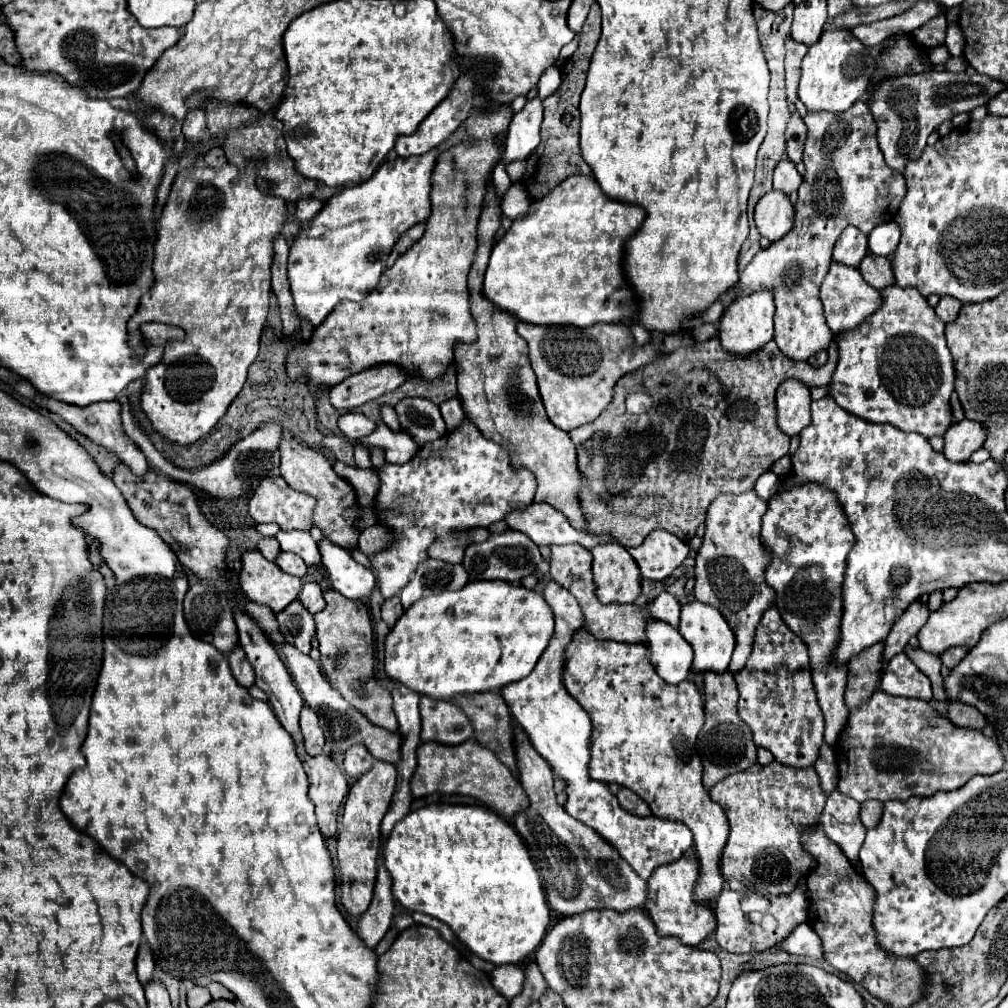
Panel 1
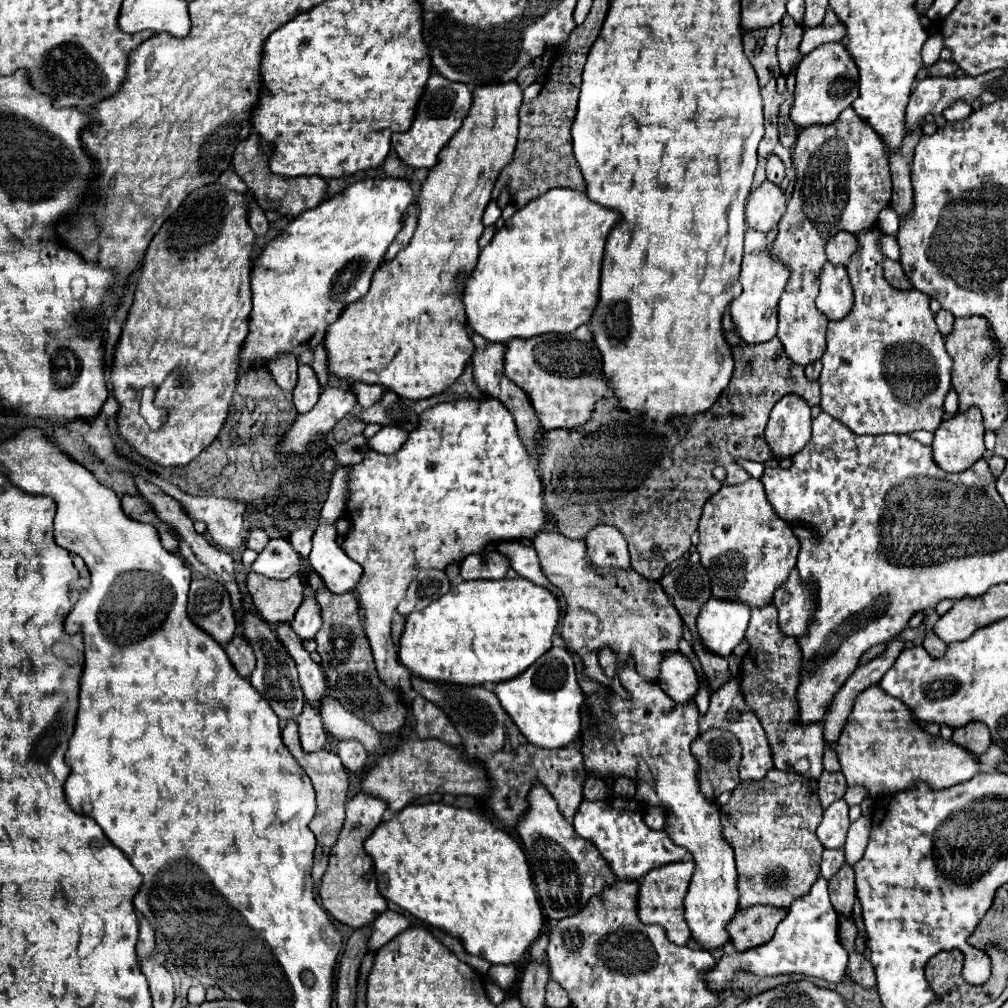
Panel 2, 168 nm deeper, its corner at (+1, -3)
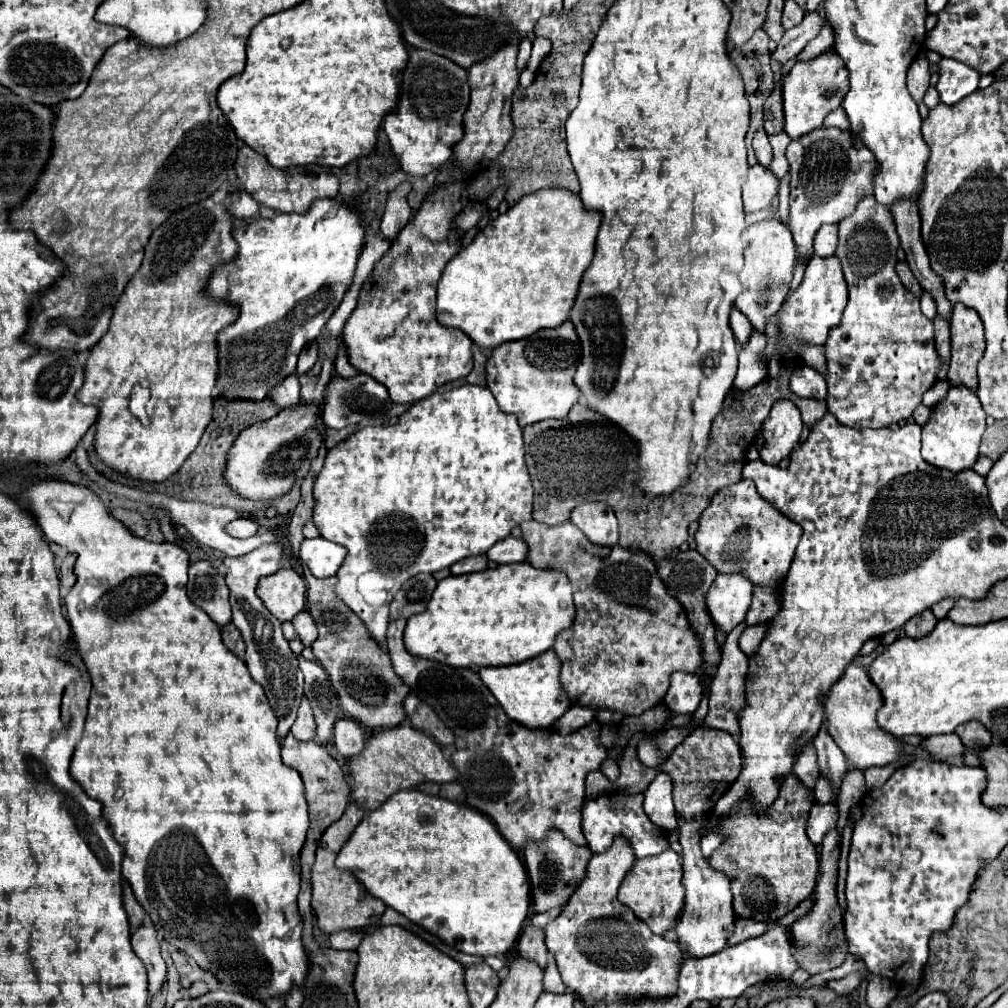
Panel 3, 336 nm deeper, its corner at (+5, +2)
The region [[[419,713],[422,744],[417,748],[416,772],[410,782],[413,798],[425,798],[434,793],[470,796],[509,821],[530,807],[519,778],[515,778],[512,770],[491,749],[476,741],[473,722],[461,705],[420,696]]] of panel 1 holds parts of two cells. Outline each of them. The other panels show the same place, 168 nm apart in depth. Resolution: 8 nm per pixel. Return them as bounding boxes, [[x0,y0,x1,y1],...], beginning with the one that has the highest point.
[[420,696,474,745],[410,737,530,821]]

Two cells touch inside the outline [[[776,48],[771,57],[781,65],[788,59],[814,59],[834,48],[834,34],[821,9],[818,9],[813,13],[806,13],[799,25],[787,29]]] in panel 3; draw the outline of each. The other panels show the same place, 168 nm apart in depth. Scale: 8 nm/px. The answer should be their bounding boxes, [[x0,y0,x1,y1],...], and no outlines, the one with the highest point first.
[[771,9,825,65],[796,23,834,60]]

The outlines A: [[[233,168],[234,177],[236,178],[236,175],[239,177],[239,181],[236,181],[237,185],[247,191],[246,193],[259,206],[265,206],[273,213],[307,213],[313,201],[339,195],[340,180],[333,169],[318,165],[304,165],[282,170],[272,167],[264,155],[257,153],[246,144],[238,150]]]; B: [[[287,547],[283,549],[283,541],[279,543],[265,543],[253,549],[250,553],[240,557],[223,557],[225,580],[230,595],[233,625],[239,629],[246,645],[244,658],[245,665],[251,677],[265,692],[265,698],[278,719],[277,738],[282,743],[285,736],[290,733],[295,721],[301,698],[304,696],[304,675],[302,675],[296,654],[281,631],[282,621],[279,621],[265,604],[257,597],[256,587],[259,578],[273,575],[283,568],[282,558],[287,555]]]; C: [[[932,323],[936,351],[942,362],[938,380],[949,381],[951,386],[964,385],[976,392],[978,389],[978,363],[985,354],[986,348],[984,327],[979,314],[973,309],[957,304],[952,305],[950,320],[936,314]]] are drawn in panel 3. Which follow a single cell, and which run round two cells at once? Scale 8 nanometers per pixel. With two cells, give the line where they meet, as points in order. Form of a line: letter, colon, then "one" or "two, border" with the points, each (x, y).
A: one
B: one
C: two, border (950, 320), (949, 361), (947, 363), (946, 379)

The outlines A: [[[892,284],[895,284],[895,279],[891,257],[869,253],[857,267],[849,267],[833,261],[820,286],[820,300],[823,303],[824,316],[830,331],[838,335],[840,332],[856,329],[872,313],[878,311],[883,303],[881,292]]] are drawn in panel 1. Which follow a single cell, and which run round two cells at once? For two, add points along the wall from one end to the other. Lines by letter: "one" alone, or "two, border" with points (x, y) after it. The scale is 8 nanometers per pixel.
A: two, border (857, 267), (861, 275), (881, 291)

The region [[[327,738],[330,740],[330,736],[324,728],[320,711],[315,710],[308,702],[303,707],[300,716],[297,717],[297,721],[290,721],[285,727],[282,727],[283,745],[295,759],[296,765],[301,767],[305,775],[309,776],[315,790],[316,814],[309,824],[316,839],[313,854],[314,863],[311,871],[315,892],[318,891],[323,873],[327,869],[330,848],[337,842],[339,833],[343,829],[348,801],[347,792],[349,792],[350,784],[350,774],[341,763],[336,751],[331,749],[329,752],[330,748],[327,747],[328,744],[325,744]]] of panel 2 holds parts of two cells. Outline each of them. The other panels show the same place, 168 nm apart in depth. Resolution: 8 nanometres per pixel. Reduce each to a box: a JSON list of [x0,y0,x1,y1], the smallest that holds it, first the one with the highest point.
[[296,702,330,752],[282,721,350,892]]

